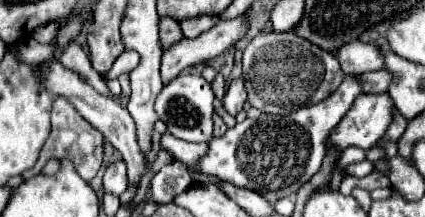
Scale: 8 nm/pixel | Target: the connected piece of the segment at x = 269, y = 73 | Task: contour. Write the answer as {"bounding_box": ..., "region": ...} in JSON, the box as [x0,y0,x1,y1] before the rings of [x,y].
{"bounding_box":[243,32,343,116],"region":[[[295,32],[257,34],[243,50],[243,78],[249,102],[265,114],[287,116],[293,110],[325,100],[343,80],[343,70],[331,52],[299,38]]]}

